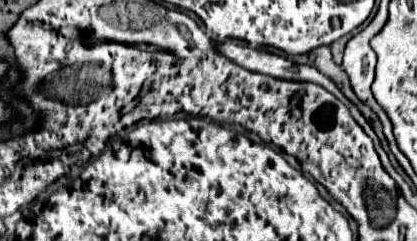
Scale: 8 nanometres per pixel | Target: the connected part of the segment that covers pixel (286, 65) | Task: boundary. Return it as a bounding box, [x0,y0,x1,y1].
[218,43,372,133]

